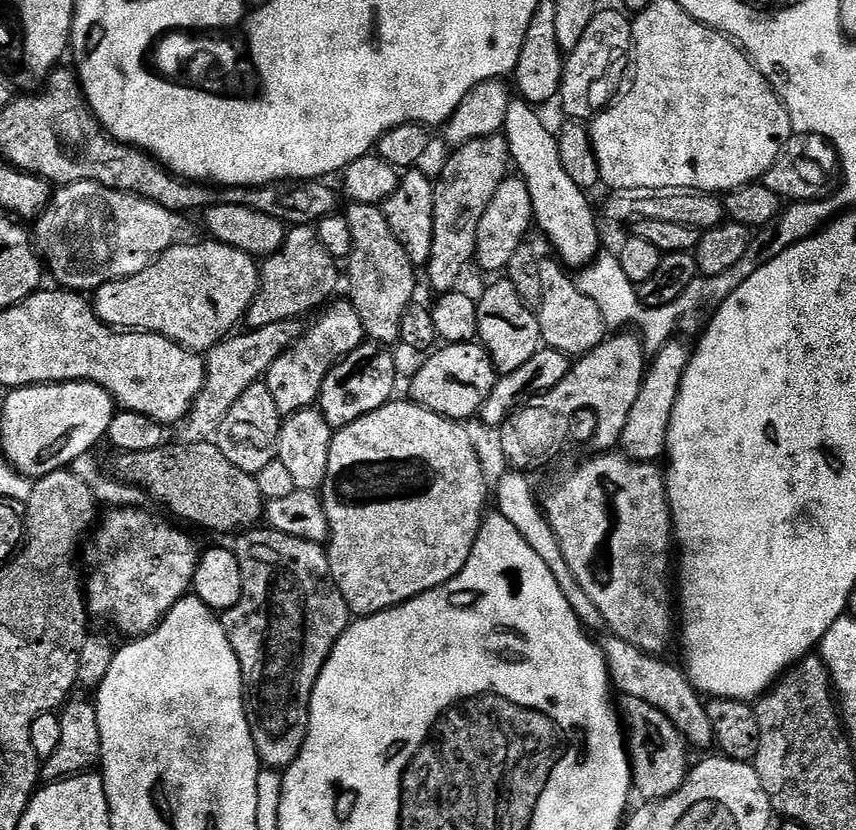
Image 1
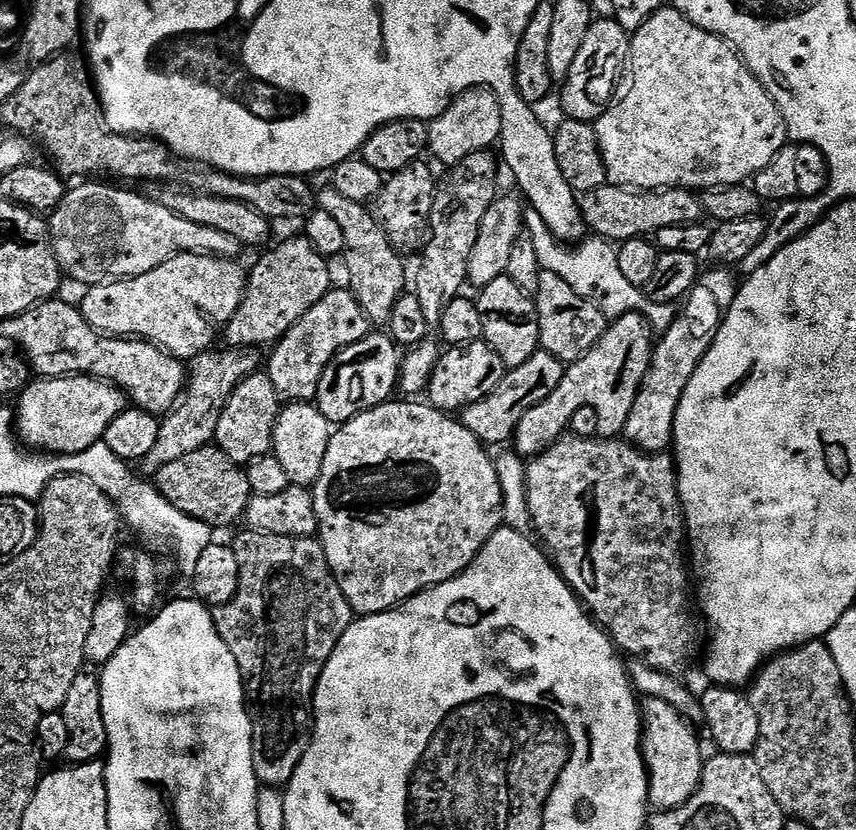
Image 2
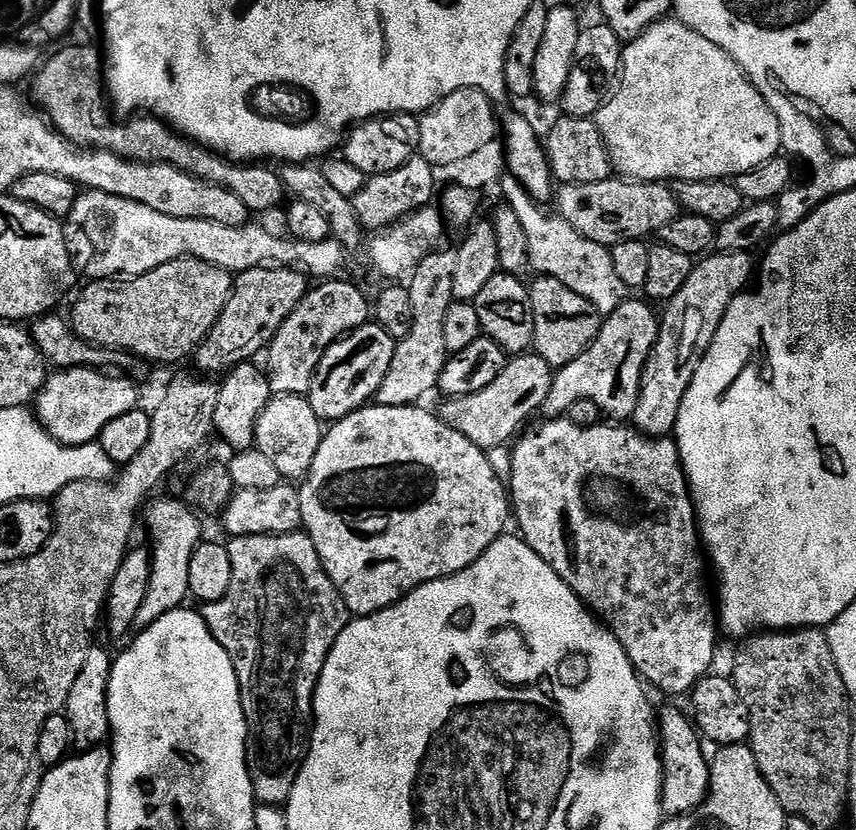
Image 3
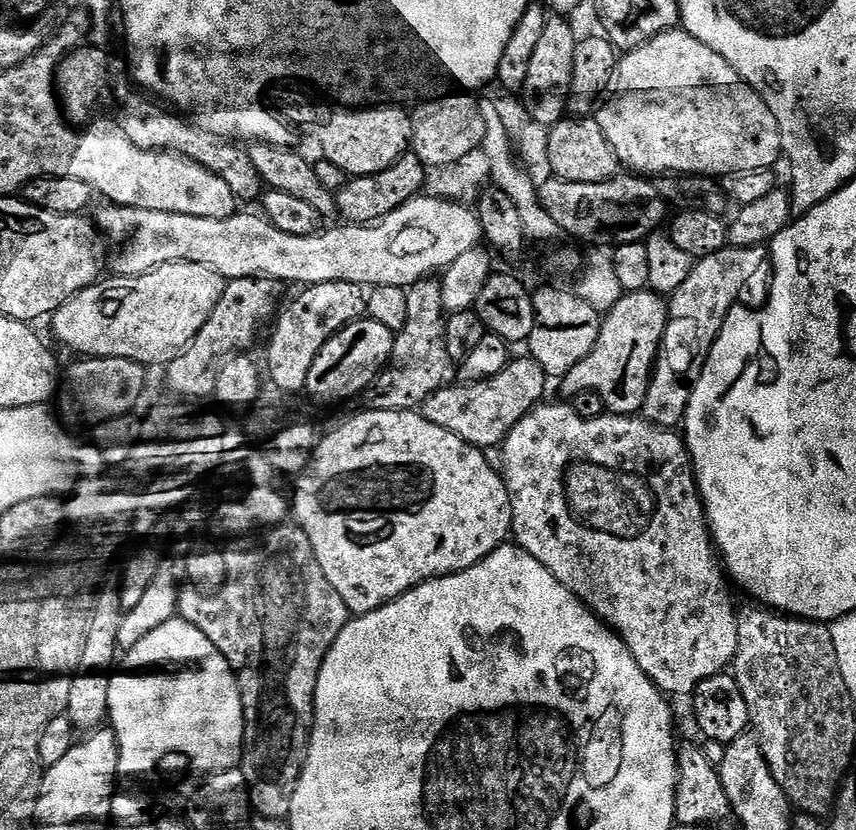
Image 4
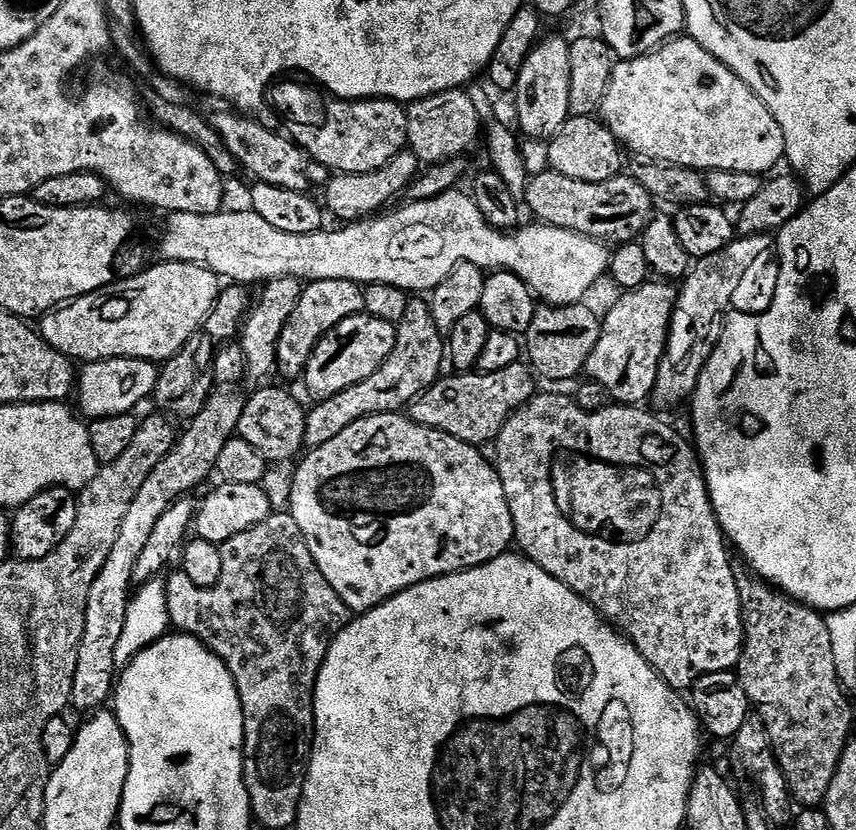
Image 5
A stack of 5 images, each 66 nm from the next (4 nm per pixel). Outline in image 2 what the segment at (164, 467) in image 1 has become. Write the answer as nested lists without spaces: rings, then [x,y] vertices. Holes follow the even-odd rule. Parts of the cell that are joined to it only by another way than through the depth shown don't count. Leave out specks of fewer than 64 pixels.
[[[215,446],[194,450],[194,454],[186,454],[186,458],[166,462],[166,466],[155,473],[154,483],[173,506],[182,510],[182,514],[190,514],[190,518],[206,522],[213,530],[236,523],[239,525],[253,498],[247,471]]]

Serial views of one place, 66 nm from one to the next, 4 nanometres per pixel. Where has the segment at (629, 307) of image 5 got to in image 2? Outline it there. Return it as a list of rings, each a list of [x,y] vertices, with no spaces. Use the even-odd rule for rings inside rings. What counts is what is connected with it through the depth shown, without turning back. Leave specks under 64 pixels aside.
[[[628,312],[622,318],[611,321],[600,341],[581,360],[565,367],[564,377],[562,382],[558,382],[556,392],[522,414],[514,437],[517,454],[523,458],[542,455],[569,431],[570,418],[574,418],[575,412],[582,410],[582,406],[598,410],[600,425],[597,437],[619,437],[626,426],[626,418],[630,418],[634,398],[638,398],[642,378],[652,361],[653,347],[654,333],[645,316]]]

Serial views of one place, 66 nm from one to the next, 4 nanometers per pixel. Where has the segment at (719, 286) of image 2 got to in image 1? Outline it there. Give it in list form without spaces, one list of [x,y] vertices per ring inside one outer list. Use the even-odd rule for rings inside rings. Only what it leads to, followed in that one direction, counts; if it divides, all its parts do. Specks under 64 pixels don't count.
[[[673,338],[655,353],[647,365],[642,390],[638,390],[638,399],[630,409],[630,418],[626,418],[626,427],[618,437],[619,451],[629,456],[631,460],[651,464],[659,461],[667,453],[670,418],[674,414],[674,406],[680,393],[682,378],[686,374],[686,366],[690,366],[692,361],[692,353],[693,349],[689,345],[687,348],[680,338]]]

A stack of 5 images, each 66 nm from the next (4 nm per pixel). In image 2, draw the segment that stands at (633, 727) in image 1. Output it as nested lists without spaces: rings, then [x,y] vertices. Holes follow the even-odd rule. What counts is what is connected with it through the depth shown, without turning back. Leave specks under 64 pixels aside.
[[[643,697],[639,701],[640,723],[640,749],[644,755],[644,764],[648,768],[648,802],[656,812],[669,812],[682,806],[698,790],[702,770],[704,769],[705,753],[700,753],[700,740],[691,723],[685,720],[683,714],[674,710],[670,702],[662,702],[662,698]]]

